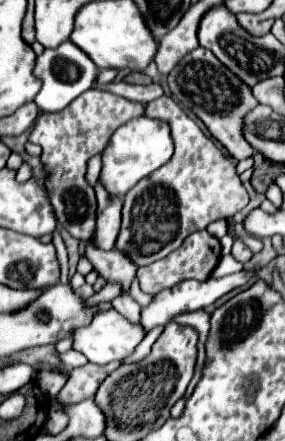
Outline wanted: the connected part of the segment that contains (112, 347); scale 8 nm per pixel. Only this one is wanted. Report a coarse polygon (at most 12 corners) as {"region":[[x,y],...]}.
{"region":[[116,309],[74,329],[72,349],[106,365],[132,355],[146,331]]}

